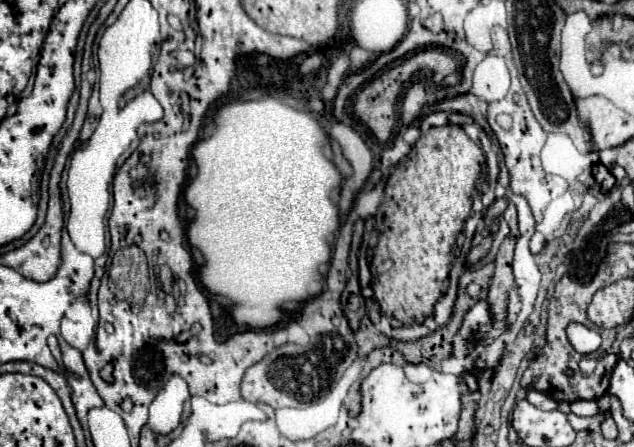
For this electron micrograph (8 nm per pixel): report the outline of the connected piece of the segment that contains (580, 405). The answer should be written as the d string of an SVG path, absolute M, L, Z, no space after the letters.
M576 400L576 402L570 404L570 408L578 416L596 416L598 414L596 400Z

